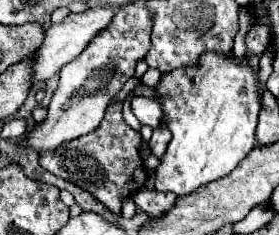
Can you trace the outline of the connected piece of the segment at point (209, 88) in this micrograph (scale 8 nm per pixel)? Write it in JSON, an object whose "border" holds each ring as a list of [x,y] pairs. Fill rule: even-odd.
{"border":[[[203,52],[197,66],[183,66],[163,74],[159,84],[155,86],[155,92],[167,128],[173,134],[167,152],[163,154],[161,164],[155,170],[155,190],[175,192],[177,196],[191,194],[199,186],[227,176],[255,148],[255,128],[261,110],[261,82],[259,70],[251,68],[249,58],[241,60],[235,54]]]}

